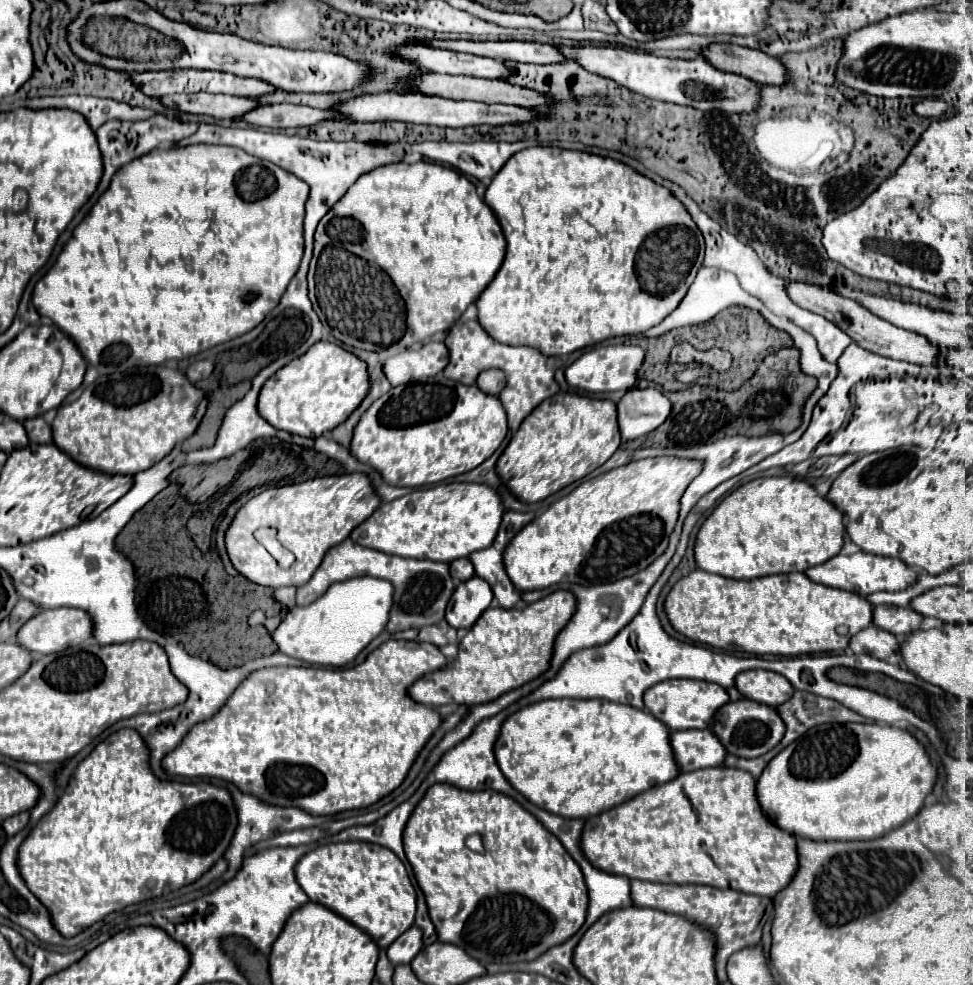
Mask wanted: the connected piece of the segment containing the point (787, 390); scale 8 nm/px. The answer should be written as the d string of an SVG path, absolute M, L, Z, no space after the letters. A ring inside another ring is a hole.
M795 347L781 349L767 355L751 381L737 391L719 391L715 387L689 387L687 391L669 393L673 403L669 419L645 437L651 447L673 447L709 443L729 435L765 435L765 433L789 433L795 431L803 421L803 405L815 391L817 379L801 373L799 351ZM753 385L753 399L751 397ZM707 401L707 403L701 403ZM769 403L769 409L765 409Z

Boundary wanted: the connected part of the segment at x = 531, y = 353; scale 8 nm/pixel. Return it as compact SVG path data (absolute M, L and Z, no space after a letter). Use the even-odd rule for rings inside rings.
M477 319L453 325L451 331L447 333L445 345L449 349L449 365L445 367L443 375L455 381L461 381L463 385L475 383L477 375L489 367L503 369L507 375L507 385L499 394L499 399L507 411L508 424L510 430L516 431L521 425L521 421L547 397L555 395L559 391L559 385L555 381L555 369L559 367L561 359L559 357L545 357L539 349L533 347L513 347L495 341ZM549 361L549 367L547 367Z

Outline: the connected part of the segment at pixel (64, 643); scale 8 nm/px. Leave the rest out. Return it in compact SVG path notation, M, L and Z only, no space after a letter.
M47 609L37 613L17 633L19 645L31 653L57 653L93 637L93 619L83 609Z

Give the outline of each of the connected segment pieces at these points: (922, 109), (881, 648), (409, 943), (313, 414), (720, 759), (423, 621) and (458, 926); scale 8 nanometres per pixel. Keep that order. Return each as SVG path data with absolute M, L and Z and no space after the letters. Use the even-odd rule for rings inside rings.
M923 99L915 105L915 111L921 117L941 117L949 111L949 103L941 101L941 99Z
M869 625L867 629L863 629L861 633L857 633L851 639L849 647L857 655L865 653L865 655L873 655L877 659L889 659L891 655L895 655L899 651L901 641L893 633L879 629L877 625Z
M413 925L413 929L409 929L409 933L403 933L401 937L397 937L397 941L393 941L393 945L389 945L387 949L387 957L393 965L403 965L403 963L411 963L413 957L421 951L423 943L421 943L423 931L419 927Z
M319 341L305 355L279 369L259 393L259 413L273 427L301 437L321 437L361 405L369 393L369 373L365 361L339 345Z
M711 729L673 731L671 745L673 745L677 765L683 773L725 765L727 749L721 745L721 741Z
M345 539L341 545L335 545L329 549L325 555L323 563L319 565L315 577L311 577L309 583L297 587L297 605L309 605L317 597L321 597L331 583L345 581L351 577L359 575L369 575L369 577L379 577L379 579L389 579L395 585L395 597L393 597L393 609L391 609L391 619L387 625L389 633L403 631L409 627L425 627L425 625L435 625L445 617L445 607L453 595L455 583L449 573L447 563L435 563L435 561L419 561L419 559L405 559L405 557L395 557L387 555L369 547L361 547L353 543L351 539Z
M437 783L429 787L409 817L403 845L415 879L425 893L439 941L465 949L483 965L535 961L551 947L571 939L585 923L587 885L579 865L535 815L507 795L497 791L463 791L449 783ZM471 835L483 839L483 853L467 849L465 839Z

